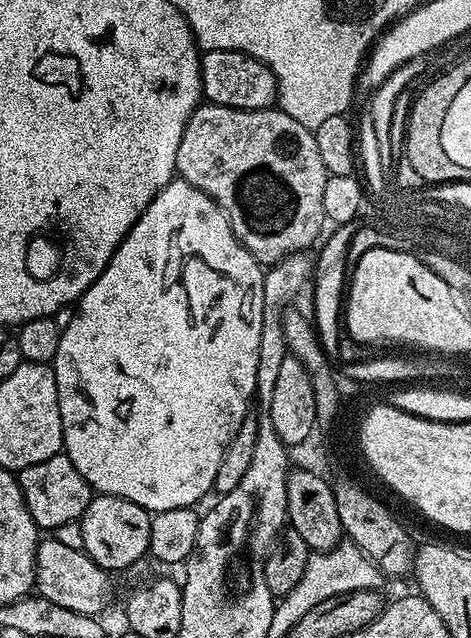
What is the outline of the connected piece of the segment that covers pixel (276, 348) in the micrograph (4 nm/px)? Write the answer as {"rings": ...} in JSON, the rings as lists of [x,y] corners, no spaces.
{"rings":[[[305,252],[288,255],[273,264],[264,274],[263,281],[263,321],[262,336],[259,341],[258,373],[256,374],[255,402],[260,403],[260,411],[267,413],[270,409],[270,397],[274,394],[275,378],[278,377],[279,366],[288,357],[288,350],[283,335],[282,319],[288,304],[304,287],[309,284],[314,263]]]}

